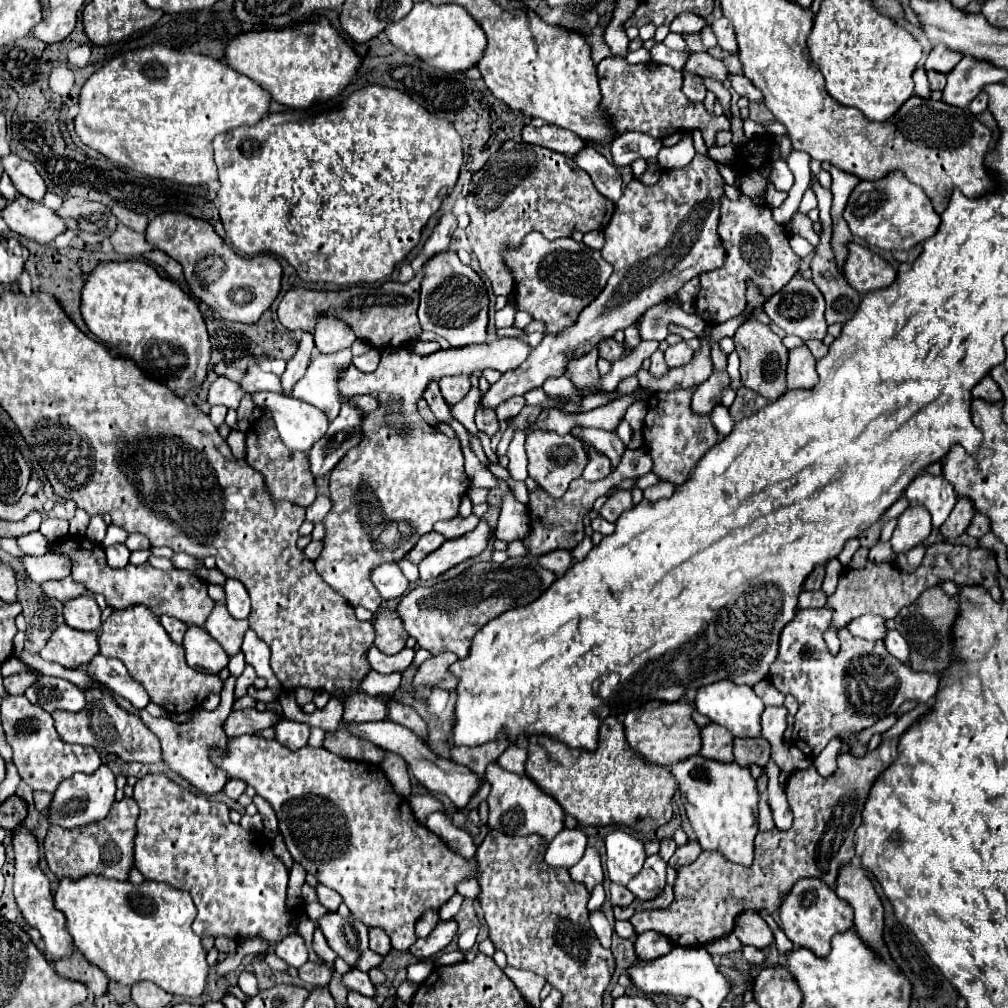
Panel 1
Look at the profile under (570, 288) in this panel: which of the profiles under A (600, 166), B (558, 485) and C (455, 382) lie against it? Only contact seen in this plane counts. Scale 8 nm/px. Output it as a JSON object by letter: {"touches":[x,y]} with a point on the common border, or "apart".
{"A":"apart","B":"apart","C":"apart"}

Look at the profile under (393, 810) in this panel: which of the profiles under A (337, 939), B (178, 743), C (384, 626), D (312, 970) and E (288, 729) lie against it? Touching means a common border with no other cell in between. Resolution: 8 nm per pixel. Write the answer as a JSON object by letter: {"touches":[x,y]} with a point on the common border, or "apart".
{"A":{"touches":[360,921]},"B":{"touches":[213,762]},"C":"apart","D":"apart","E":{"touches":[288,747]}}

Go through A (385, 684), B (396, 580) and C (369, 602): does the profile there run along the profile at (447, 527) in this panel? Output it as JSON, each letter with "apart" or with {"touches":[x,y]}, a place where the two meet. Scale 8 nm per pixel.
{"A":"apart","B":"apart","C":{"touches":[443,520]}}

